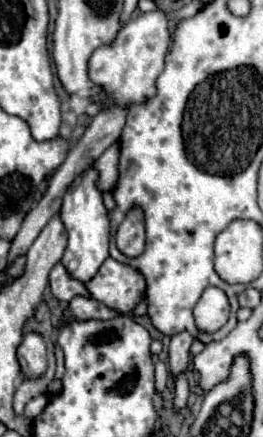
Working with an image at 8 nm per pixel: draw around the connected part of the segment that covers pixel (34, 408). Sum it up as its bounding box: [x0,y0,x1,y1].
[24,395,48,419]

